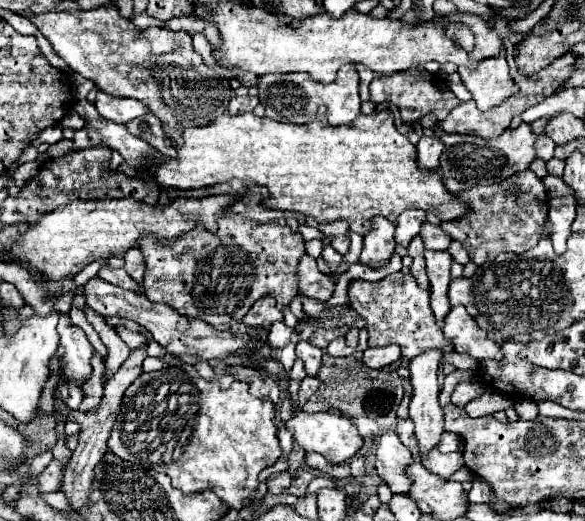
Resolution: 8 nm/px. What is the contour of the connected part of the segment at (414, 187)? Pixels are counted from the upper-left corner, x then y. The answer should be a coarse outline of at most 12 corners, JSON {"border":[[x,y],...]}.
{"border":[[388,109],[332,127],[224,113],[150,177],[268,187],[272,209],[370,229],[466,213]]}

